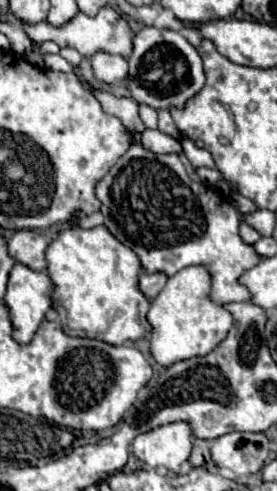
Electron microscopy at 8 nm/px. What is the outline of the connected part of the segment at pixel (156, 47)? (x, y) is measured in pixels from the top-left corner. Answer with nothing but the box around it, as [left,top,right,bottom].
[128,27,204,109]

